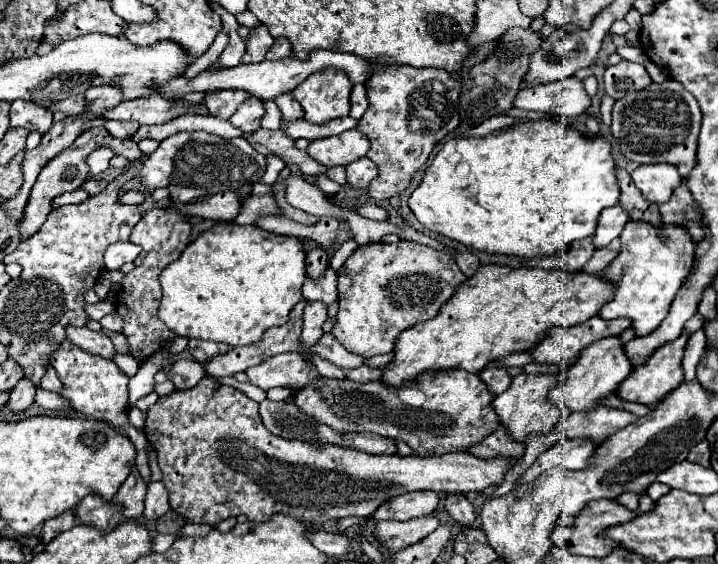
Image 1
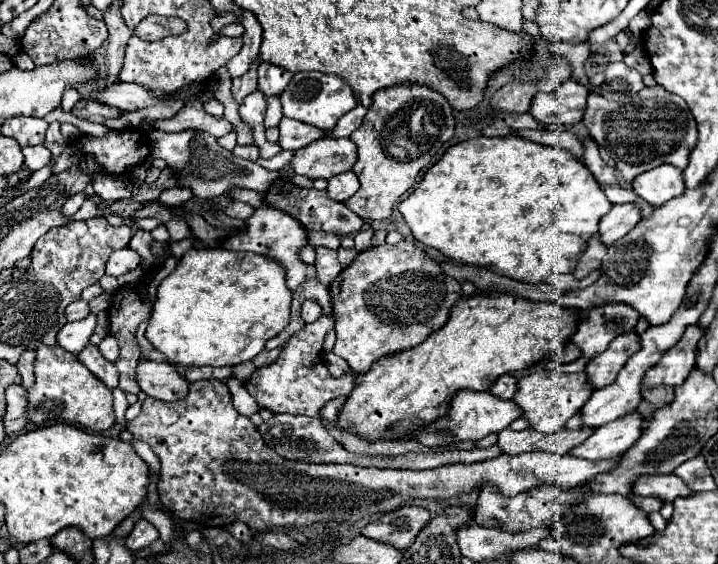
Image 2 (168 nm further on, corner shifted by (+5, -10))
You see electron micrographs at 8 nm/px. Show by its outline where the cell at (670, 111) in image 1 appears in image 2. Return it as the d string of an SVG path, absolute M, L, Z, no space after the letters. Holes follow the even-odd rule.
M662 86L644 88L622 102L606 100L600 94L590 94L584 124L592 138L610 152L610 158L616 162L616 170L626 182L632 182L638 174L660 164L670 164L684 170L698 138L696 122L686 102L680 96L666 92Z

